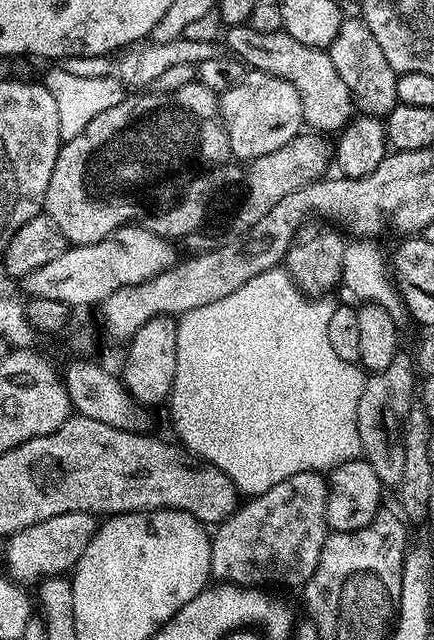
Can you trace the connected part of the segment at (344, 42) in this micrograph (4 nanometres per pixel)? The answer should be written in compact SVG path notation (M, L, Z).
M344 17L337 36L331 41L329 53L333 60L333 68L337 68L337 72L341 72L341 80L345 80L345 88L349 88L356 111L367 116L386 116L393 107L399 105L397 100L397 80L399 75L391 67L389 60L385 60L385 52L381 52L381 44L377 44L373 32L369 32L369 24L365 24L362 17Z

